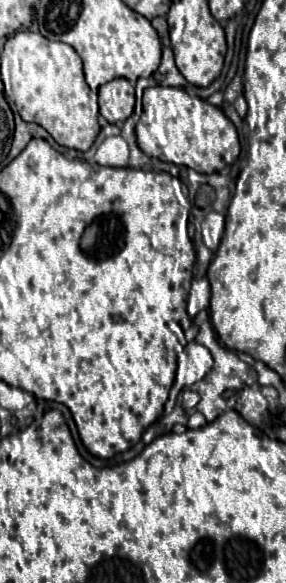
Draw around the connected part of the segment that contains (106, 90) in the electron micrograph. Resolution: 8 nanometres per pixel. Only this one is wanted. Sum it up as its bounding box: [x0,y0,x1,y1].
[98,78,135,124]

